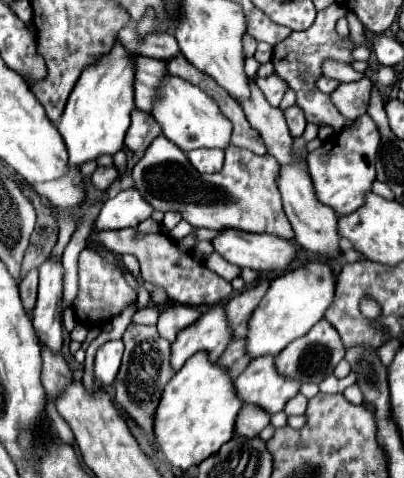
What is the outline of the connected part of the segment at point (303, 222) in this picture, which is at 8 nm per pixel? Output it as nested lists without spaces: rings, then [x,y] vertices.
[[[308,124],[304,136],[294,138],[294,144],[292,144],[292,158],[294,158],[294,162],[280,166],[280,172],[276,176],[276,184],[278,184],[278,190],[282,194],[284,212],[286,212],[288,220],[290,220],[294,232],[296,232],[296,242],[302,248],[308,248],[308,250],[318,252],[322,256],[338,256],[340,254],[340,238],[338,238],[338,232],[336,232],[338,216],[334,214],[332,208],[326,208],[324,204],[314,200],[316,198],[314,196],[314,186],[312,186],[310,176],[308,176],[306,160],[304,160],[306,144],[310,140],[314,140],[316,134],[318,134],[318,126],[316,124]]]

